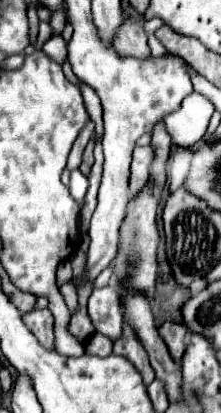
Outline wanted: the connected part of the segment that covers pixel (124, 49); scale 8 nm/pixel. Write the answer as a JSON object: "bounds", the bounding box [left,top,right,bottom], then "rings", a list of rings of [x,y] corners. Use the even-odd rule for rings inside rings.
{"bounds":[114,21,150,59],"rings":[[[124,21],[122,27],[116,33],[114,39],[114,49],[118,57],[136,57],[136,59],[150,59],[150,47],[148,47],[148,37],[142,27]]]}

